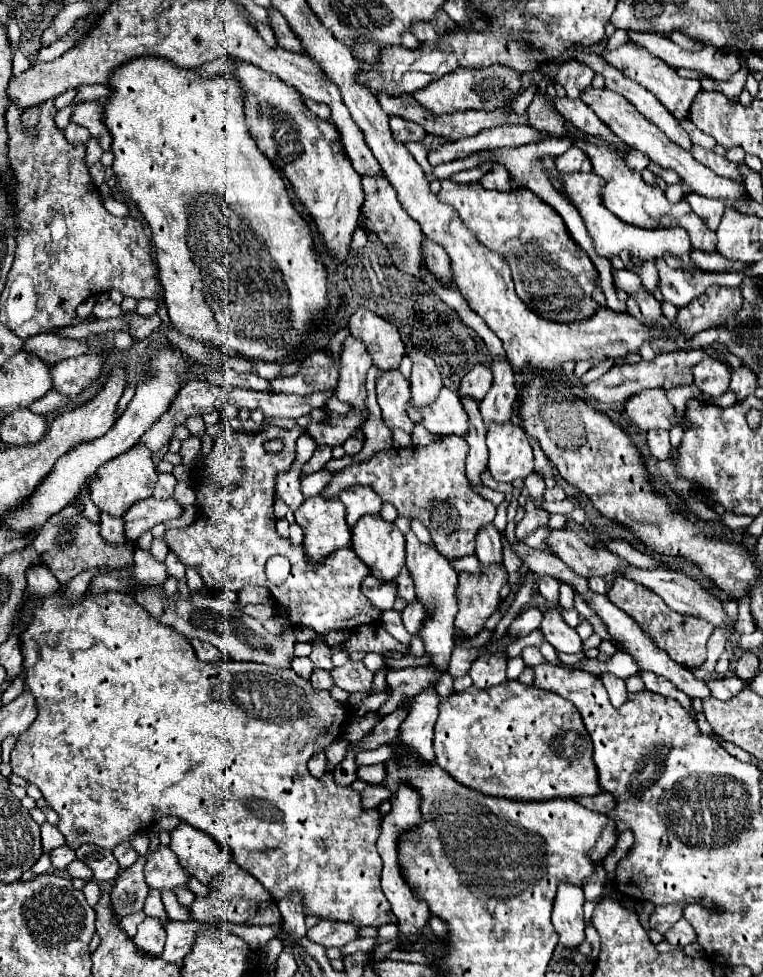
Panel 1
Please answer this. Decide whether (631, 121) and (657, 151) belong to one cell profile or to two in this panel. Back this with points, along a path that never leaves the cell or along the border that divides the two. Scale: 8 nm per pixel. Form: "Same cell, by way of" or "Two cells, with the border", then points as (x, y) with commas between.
Same cell, by way of (642, 136)

